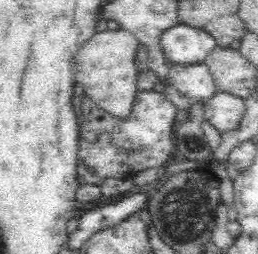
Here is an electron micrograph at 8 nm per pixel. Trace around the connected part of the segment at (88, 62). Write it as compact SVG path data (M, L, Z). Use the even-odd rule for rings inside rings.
M105 29L96 31L87 42L76 52L78 81L97 108L107 112L119 120L127 120L133 112L139 70L136 67L138 40L126 30Z

